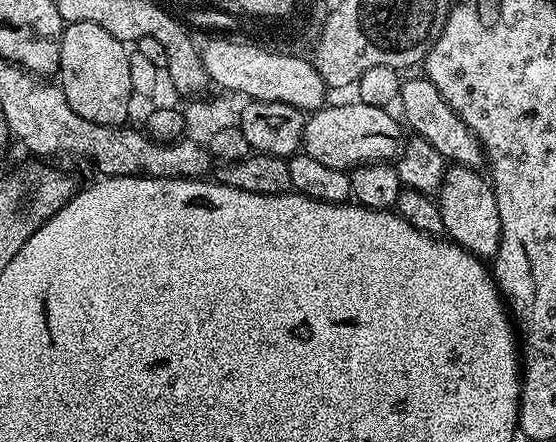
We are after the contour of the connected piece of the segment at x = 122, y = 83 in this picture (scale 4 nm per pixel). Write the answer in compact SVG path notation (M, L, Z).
M67 22L62 31L60 64L58 65L60 85L72 112L92 124L118 128L130 114L130 98L135 97L132 88L132 68L127 43L112 32L104 32L100 24Z

